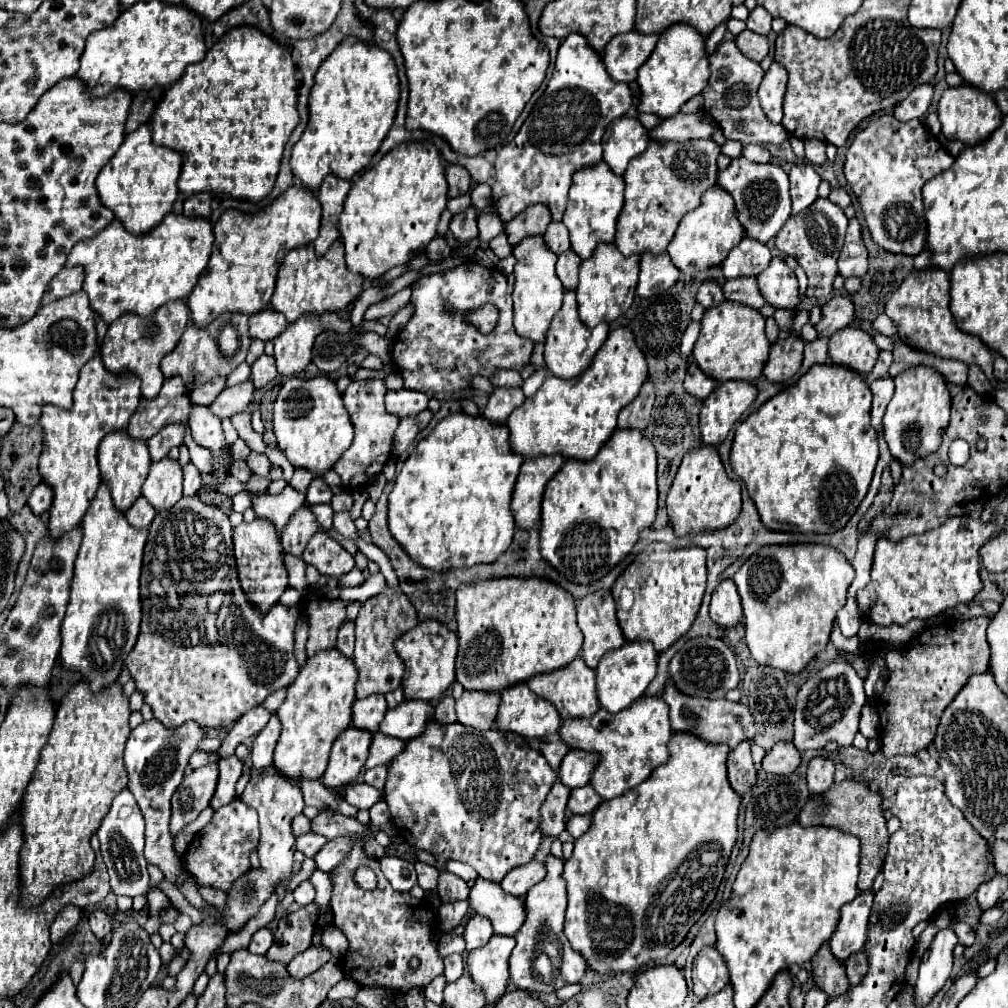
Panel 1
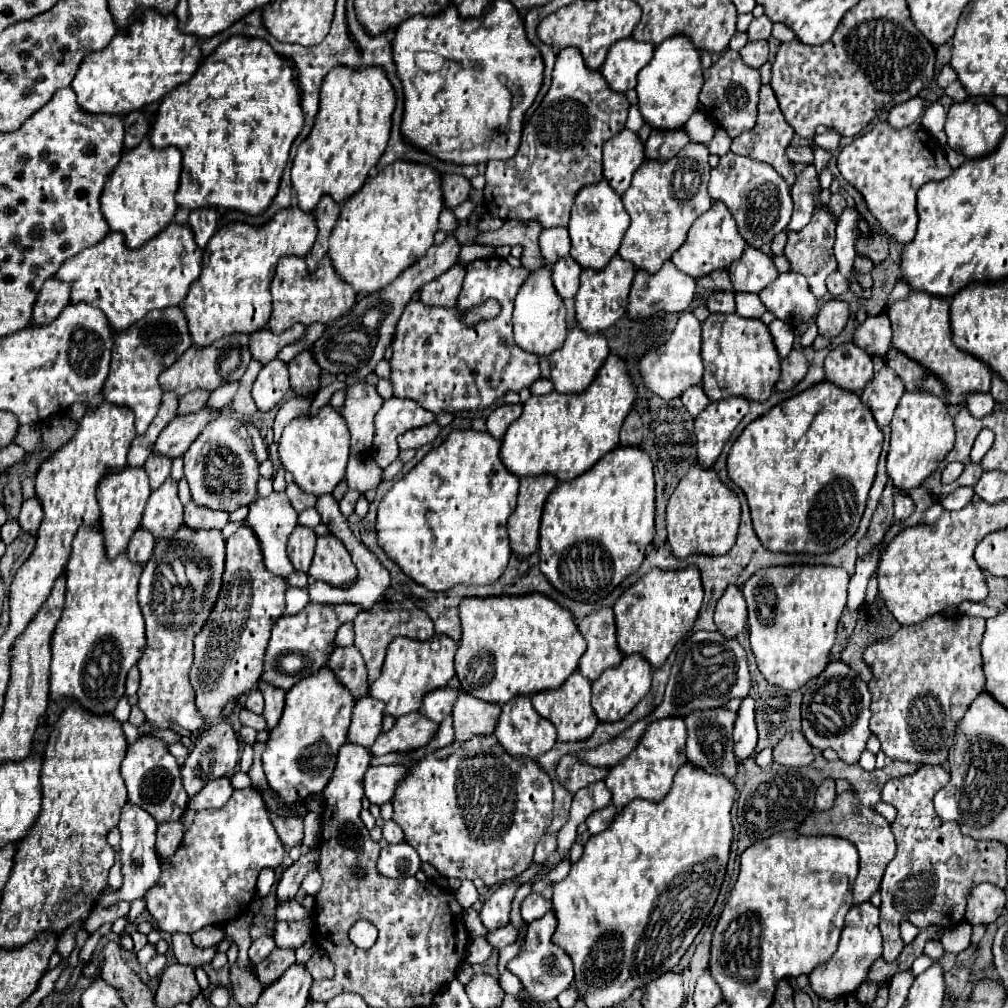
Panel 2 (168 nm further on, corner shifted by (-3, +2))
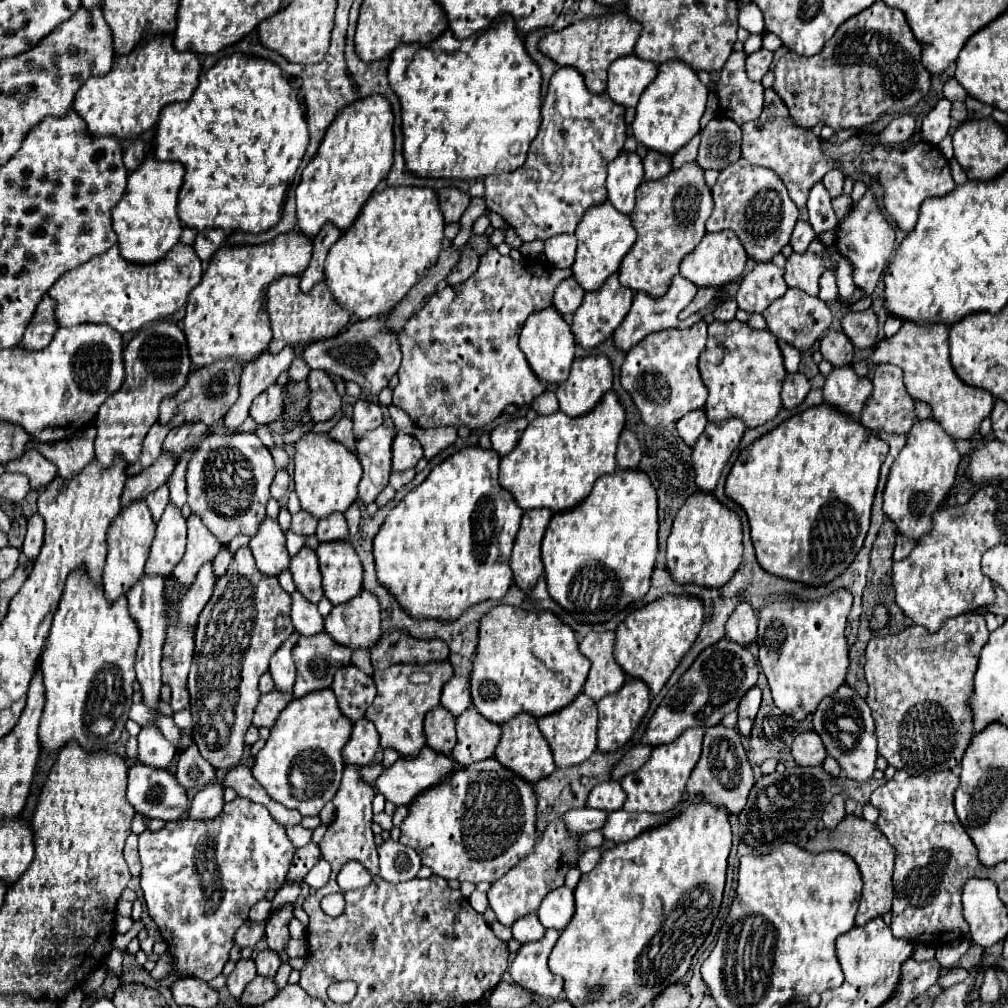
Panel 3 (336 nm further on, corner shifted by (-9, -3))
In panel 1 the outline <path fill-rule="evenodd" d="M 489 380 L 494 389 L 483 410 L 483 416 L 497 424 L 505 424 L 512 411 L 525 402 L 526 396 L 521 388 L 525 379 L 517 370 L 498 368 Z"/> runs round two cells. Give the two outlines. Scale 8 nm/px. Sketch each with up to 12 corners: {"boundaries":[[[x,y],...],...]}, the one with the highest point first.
{"boundaries":[[[495,370],[489,380],[493,386],[513,388],[525,381],[519,371]],[[494,386],[483,416],[505,424],[525,402],[520,386]]]}

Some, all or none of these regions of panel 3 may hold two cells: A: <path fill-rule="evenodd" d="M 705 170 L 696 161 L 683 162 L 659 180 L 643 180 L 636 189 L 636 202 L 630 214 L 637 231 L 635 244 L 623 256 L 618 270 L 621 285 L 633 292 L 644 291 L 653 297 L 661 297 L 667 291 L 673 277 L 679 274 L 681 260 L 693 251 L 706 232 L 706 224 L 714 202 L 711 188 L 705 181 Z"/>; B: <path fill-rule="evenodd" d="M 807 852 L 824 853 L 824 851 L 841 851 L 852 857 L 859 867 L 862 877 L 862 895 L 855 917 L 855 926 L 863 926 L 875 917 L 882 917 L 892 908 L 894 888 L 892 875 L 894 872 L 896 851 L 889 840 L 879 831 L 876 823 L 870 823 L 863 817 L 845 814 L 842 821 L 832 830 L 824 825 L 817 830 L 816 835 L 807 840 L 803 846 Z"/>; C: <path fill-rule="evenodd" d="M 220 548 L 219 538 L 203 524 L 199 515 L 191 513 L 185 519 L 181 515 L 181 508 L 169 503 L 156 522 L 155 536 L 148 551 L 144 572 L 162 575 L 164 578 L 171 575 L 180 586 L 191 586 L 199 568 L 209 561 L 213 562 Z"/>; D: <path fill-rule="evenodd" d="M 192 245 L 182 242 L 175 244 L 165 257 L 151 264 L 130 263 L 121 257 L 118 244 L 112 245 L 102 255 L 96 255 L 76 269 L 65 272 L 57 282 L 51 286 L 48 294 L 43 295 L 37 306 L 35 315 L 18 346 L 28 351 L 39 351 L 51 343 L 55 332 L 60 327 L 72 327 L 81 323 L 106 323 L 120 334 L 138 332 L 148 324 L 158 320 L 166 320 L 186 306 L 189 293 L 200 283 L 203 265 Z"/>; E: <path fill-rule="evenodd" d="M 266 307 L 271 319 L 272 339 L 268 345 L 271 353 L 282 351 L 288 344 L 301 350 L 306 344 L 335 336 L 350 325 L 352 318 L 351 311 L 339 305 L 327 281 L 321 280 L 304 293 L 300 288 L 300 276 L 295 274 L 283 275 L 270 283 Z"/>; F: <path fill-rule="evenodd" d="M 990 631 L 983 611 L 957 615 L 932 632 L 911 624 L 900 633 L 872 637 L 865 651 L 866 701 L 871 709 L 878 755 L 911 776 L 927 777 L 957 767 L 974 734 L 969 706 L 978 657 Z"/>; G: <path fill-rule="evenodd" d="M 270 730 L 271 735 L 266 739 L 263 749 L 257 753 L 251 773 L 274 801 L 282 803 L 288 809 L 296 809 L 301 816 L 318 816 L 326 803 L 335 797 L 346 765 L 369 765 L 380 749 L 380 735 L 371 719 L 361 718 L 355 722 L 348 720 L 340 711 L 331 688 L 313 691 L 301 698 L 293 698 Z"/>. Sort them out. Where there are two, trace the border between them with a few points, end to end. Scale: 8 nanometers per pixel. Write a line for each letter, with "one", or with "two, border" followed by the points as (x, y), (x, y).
A: one
B: one
C: two, border (186, 519), (185, 549), (181, 558), (172, 569), (171, 574)
D: two, border (48, 293), (55, 302), (54, 314), (56, 321), (60, 325)
E: one
F: one
G: two, border (354, 722), (348, 741), (341, 751), (341, 756), (346, 764)

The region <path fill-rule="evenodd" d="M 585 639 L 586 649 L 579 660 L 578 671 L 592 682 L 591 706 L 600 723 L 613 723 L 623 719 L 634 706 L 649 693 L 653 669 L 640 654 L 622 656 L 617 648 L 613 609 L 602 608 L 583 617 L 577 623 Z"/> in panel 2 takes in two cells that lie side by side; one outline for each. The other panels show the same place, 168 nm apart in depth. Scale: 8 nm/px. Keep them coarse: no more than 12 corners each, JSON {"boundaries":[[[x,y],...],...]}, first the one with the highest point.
{"boundaries":[[[613,609],[577,625],[586,642],[578,671],[593,683],[624,658],[617,648]],[[625,656],[592,683],[600,723],[623,719],[649,693],[653,669]]]}

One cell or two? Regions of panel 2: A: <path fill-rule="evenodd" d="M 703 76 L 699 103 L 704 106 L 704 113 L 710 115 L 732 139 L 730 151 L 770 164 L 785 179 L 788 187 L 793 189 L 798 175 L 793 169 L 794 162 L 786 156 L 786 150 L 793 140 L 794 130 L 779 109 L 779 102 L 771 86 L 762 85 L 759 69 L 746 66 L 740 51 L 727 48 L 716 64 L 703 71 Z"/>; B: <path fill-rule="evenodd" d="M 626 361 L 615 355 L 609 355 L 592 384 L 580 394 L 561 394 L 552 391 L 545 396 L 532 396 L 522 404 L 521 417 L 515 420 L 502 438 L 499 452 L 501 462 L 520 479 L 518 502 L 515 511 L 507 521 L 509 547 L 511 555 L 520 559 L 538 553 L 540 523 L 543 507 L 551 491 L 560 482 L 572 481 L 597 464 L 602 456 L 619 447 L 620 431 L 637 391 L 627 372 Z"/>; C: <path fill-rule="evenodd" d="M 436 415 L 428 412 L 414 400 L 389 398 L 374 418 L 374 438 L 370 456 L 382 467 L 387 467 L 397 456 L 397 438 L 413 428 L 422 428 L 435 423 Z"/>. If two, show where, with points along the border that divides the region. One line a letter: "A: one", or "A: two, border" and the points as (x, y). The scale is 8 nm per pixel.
A: two, border (761, 84), (758, 92), (754, 125), (732, 139)
B: two, border (520, 479), (547, 474), (551, 475), (558, 482)
C: one

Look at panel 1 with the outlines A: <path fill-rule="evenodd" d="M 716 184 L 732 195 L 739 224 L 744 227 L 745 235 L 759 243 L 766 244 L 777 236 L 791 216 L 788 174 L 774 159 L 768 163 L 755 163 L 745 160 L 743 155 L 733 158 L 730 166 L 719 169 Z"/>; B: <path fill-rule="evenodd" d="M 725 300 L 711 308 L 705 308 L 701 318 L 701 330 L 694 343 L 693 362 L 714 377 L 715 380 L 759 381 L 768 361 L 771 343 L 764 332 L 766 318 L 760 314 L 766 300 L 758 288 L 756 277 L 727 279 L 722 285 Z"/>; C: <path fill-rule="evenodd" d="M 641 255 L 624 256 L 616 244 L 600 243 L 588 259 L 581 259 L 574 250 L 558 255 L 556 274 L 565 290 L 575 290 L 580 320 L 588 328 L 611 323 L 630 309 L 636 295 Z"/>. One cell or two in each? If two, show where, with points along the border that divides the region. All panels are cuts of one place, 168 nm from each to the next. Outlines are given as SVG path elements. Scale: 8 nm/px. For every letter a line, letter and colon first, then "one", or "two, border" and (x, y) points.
A: one
B: two, border (725, 299), (733, 299), (759, 311)
C: two, border (582, 259), (579, 263), (578, 280), (575, 289)

